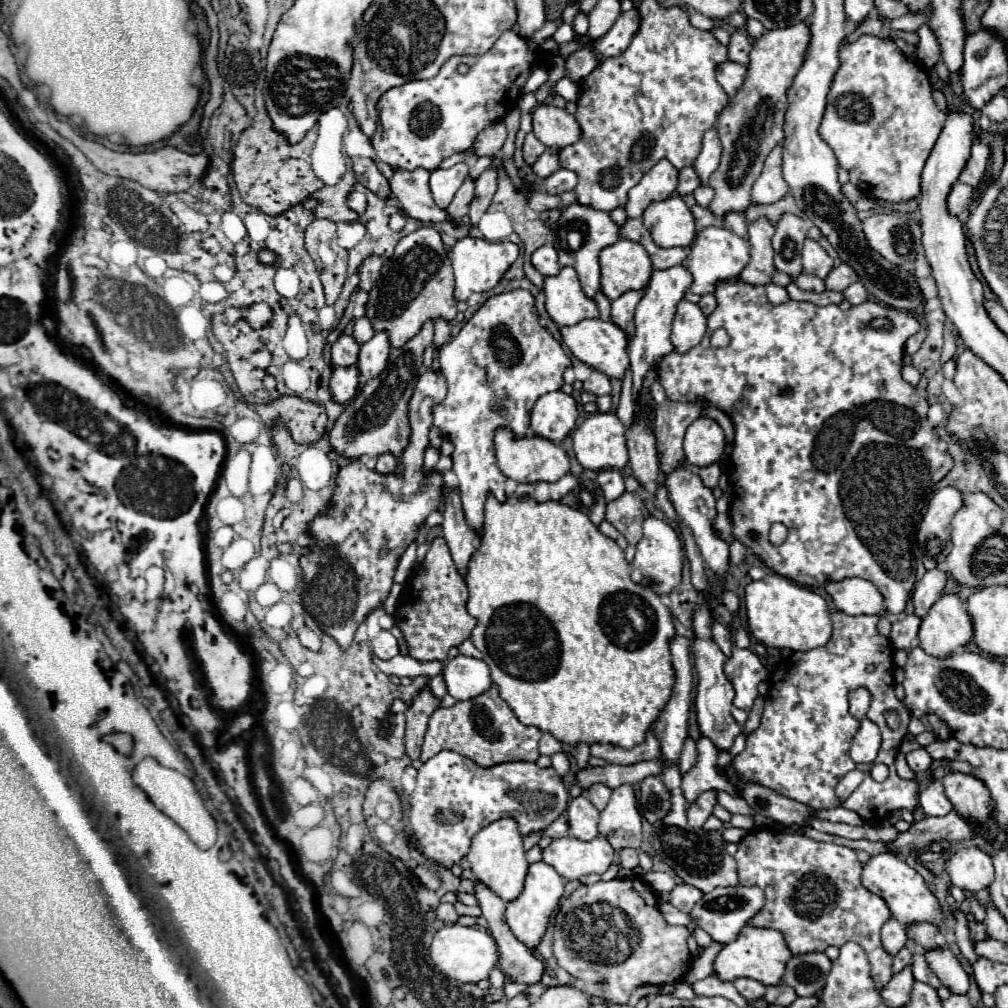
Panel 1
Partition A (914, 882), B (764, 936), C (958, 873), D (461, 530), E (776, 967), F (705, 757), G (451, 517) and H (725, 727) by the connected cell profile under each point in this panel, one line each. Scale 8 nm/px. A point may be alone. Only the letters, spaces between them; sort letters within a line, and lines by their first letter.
A
B E
C
D G
F
H

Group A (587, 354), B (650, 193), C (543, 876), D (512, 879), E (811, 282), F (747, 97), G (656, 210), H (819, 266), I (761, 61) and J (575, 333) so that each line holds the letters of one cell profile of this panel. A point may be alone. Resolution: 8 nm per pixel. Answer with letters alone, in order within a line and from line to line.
A J
B
C
D
E
F I
G
H

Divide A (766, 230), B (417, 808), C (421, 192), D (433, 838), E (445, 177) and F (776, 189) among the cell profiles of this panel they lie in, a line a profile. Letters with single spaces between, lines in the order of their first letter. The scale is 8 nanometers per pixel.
A
B D
C
E
F

